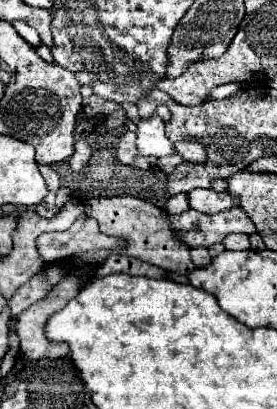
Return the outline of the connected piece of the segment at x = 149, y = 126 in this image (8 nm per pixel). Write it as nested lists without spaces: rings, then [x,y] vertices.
[[[152,114],[146,120],[138,122],[138,150],[144,156],[164,158],[174,154],[174,144],[164,134],[164,122],[158,114]]]

